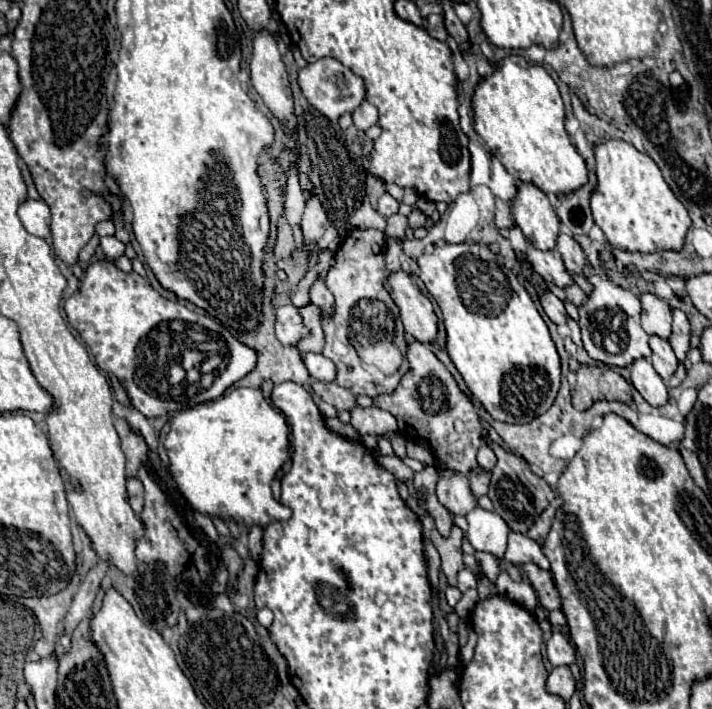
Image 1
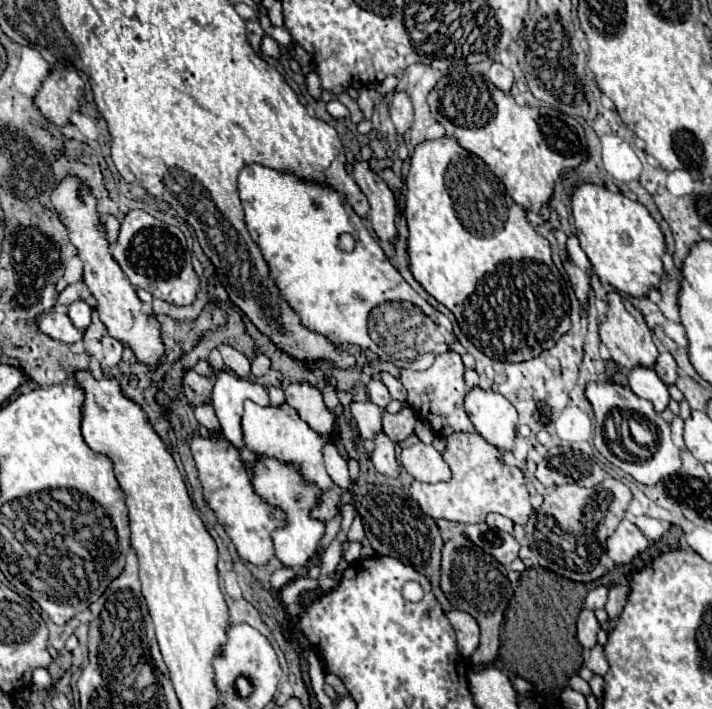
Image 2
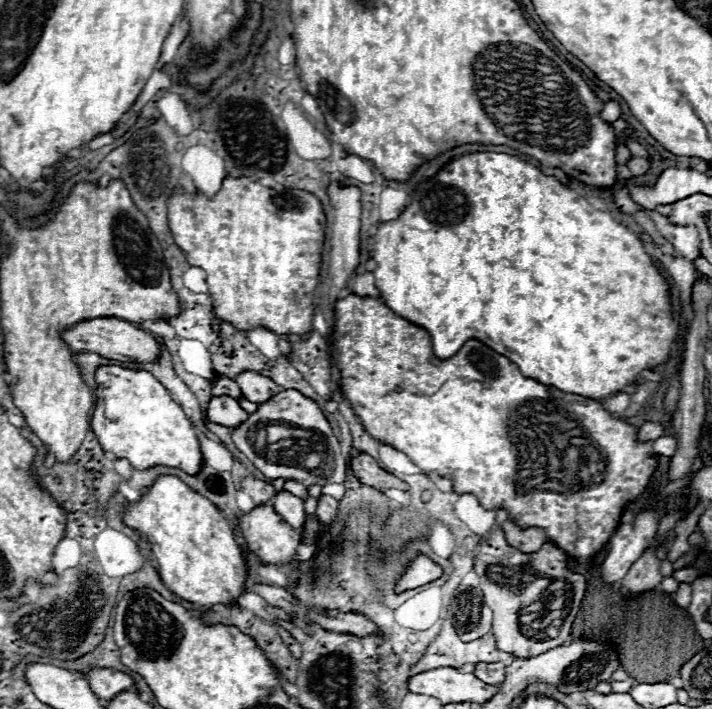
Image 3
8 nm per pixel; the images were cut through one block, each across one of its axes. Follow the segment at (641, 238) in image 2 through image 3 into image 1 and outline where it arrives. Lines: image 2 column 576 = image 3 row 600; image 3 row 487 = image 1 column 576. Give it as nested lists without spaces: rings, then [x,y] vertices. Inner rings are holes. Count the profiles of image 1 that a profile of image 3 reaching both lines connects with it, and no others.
[[[520,54],[506,56],[490,76],[478,82],[472,108],[474,130],[512,176],[532,182],[546,194],[566,194],[586,184],[586,164],[564,130],[564,104],[558,86],[542,66],[526,62]]]

